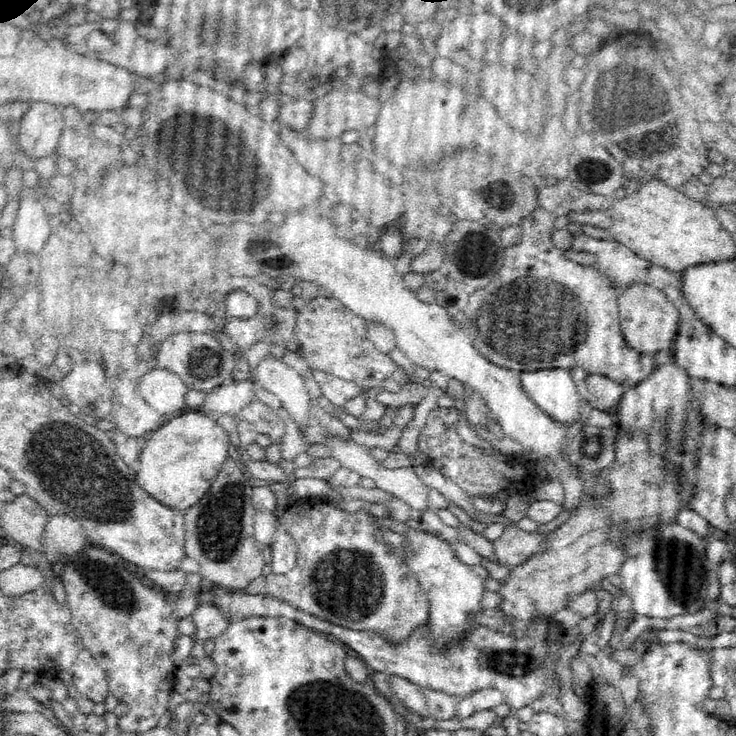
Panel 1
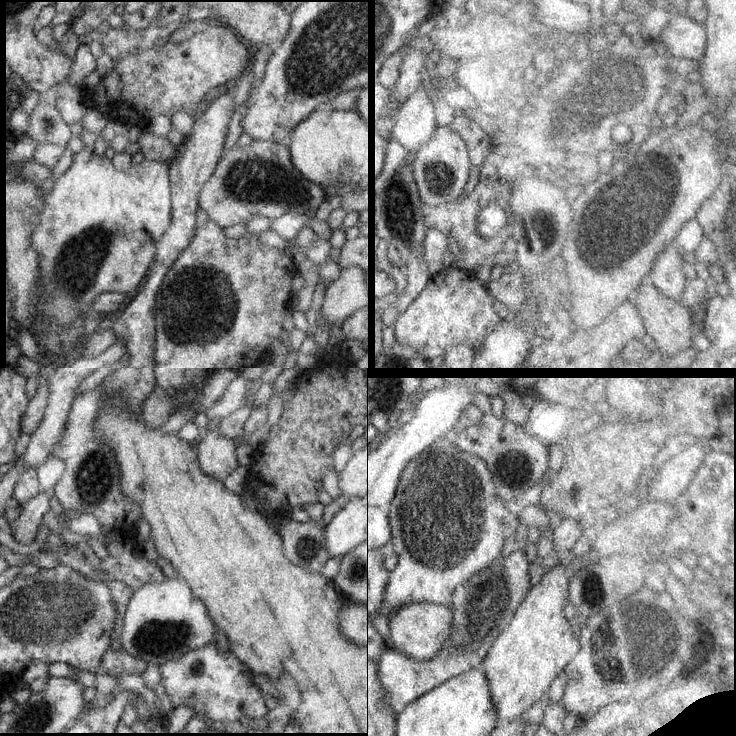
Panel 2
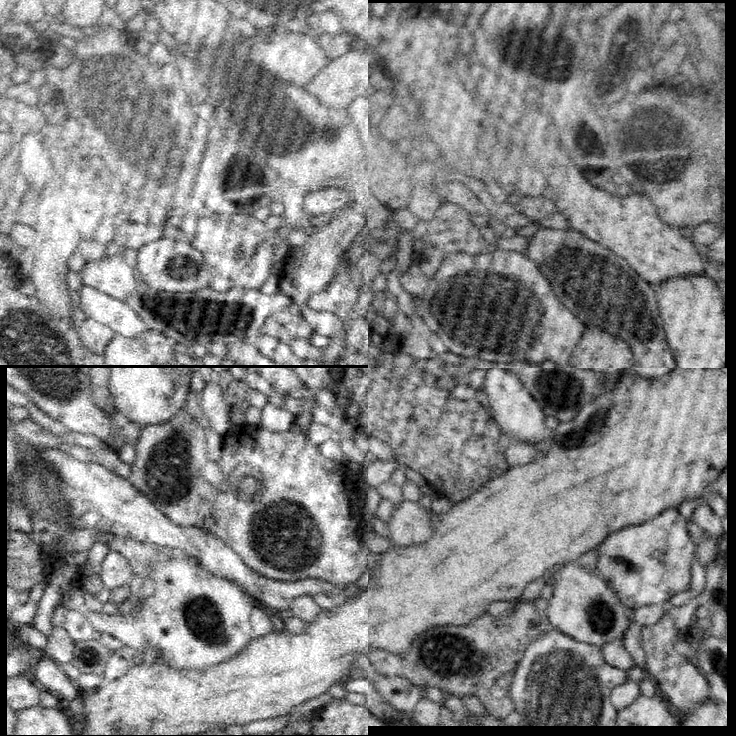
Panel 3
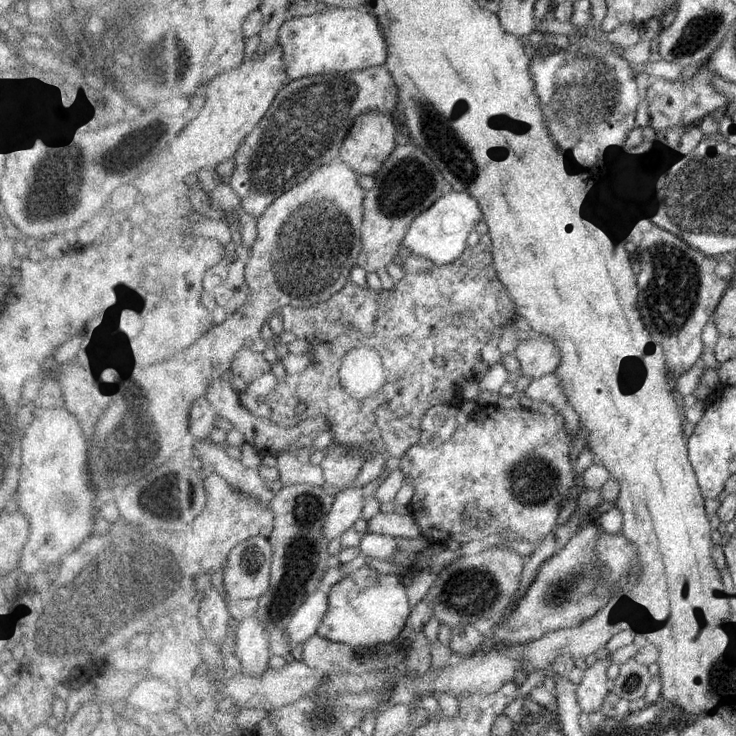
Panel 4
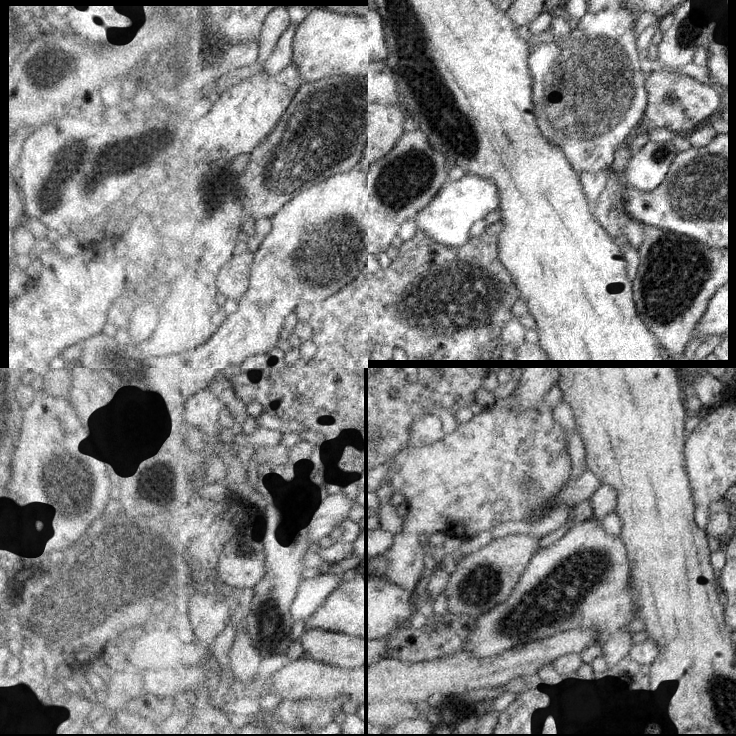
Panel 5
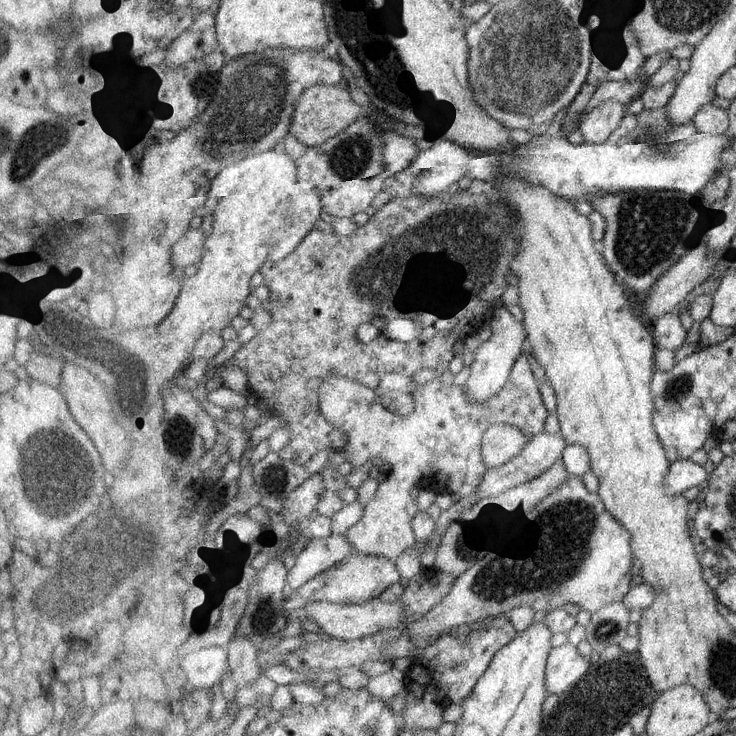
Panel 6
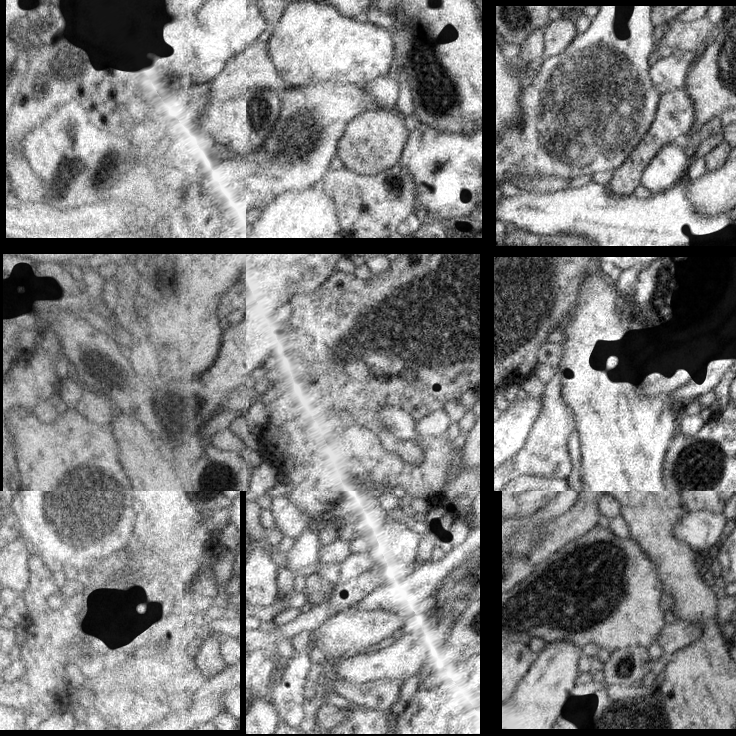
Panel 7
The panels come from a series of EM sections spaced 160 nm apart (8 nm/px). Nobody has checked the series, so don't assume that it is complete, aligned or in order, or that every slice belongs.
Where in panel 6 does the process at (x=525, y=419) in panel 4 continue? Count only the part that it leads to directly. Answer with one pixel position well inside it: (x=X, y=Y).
(x=440, y=448)

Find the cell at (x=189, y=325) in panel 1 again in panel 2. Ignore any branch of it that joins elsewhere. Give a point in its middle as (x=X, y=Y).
(x=477, y=144)

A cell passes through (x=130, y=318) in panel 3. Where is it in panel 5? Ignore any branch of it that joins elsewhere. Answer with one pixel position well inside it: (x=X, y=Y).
(x=315, y=592)

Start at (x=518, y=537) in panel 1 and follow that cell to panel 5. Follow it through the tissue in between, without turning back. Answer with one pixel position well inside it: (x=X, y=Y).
(x=541, y=373)

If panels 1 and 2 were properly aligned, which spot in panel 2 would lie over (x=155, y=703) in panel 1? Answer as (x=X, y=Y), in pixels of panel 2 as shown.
(x=98, y=106)

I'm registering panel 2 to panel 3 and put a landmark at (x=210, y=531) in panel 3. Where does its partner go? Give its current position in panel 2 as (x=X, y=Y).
(x=188, y=229)

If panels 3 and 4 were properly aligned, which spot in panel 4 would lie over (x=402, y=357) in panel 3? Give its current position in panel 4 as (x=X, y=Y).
(x=353, y=330)

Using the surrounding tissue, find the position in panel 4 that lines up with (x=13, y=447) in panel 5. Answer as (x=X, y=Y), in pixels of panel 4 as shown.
(x=17, y=470)

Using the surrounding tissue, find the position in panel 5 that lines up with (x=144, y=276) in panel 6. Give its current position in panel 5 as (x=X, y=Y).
(x=187, y=307)

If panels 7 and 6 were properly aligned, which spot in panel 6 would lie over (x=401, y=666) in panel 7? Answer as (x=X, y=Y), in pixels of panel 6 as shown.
(x=395, y=623)

